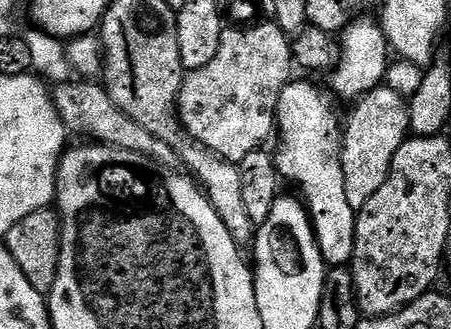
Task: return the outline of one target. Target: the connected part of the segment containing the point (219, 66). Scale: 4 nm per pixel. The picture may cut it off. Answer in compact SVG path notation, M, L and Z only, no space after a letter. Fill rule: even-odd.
M263 23L252 29L224 28L221 35L221 47L217 47L217 55L213 55L205 67L190 70L183 78L183 86L179 92L177 112L180 126L188 137L197 145L202 145L218 157L237 163L249 155L249 151L262 149L273 137L277 129L277 114L281 91L292 80L293 58L291 41L280 25Z

